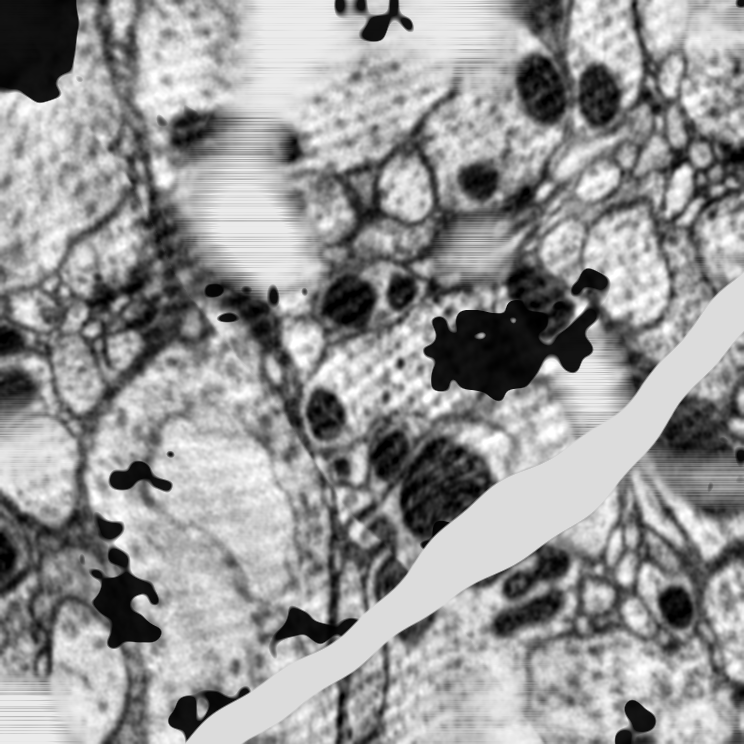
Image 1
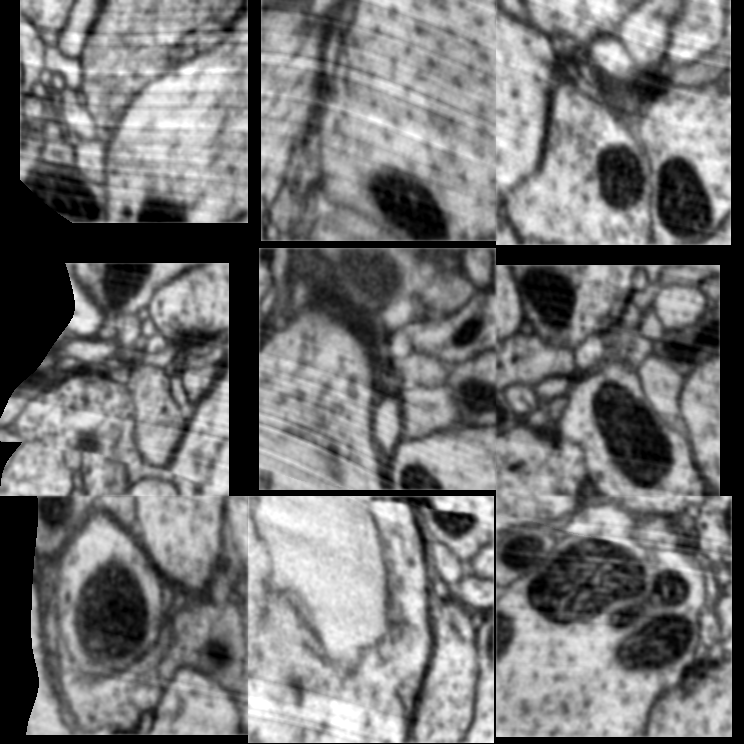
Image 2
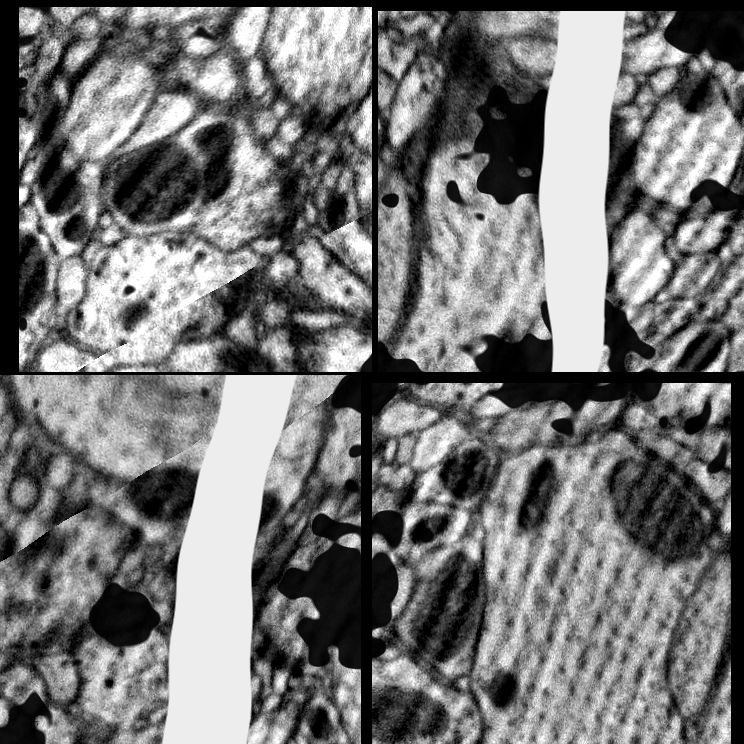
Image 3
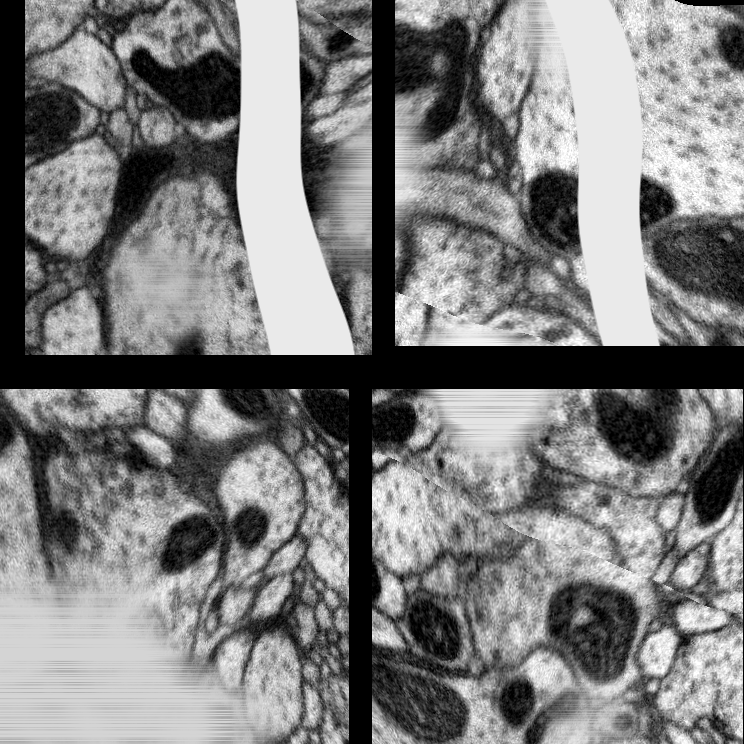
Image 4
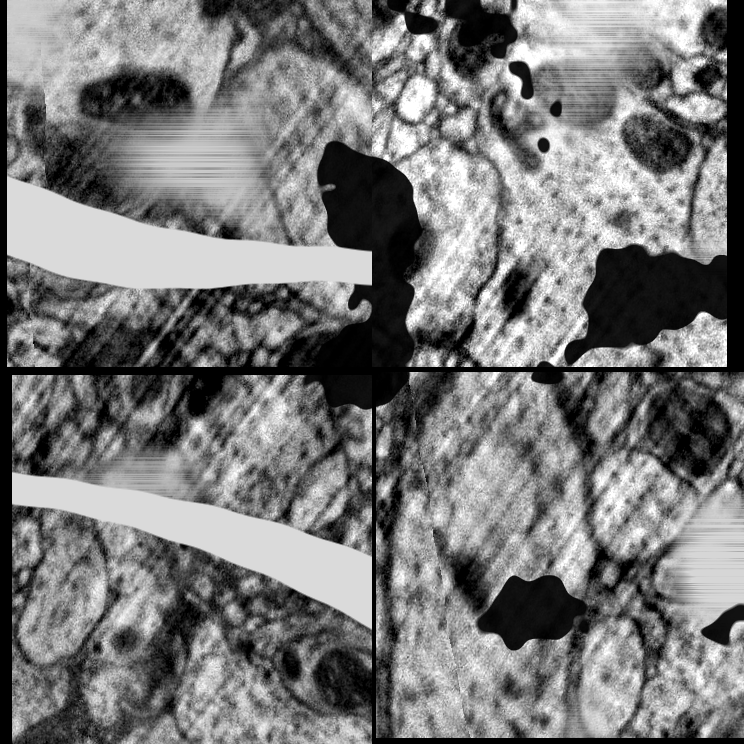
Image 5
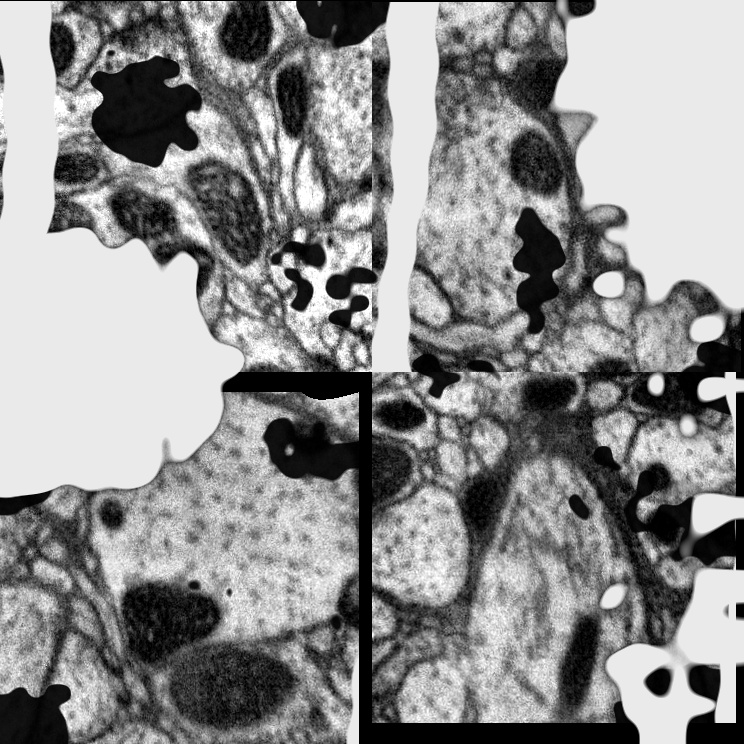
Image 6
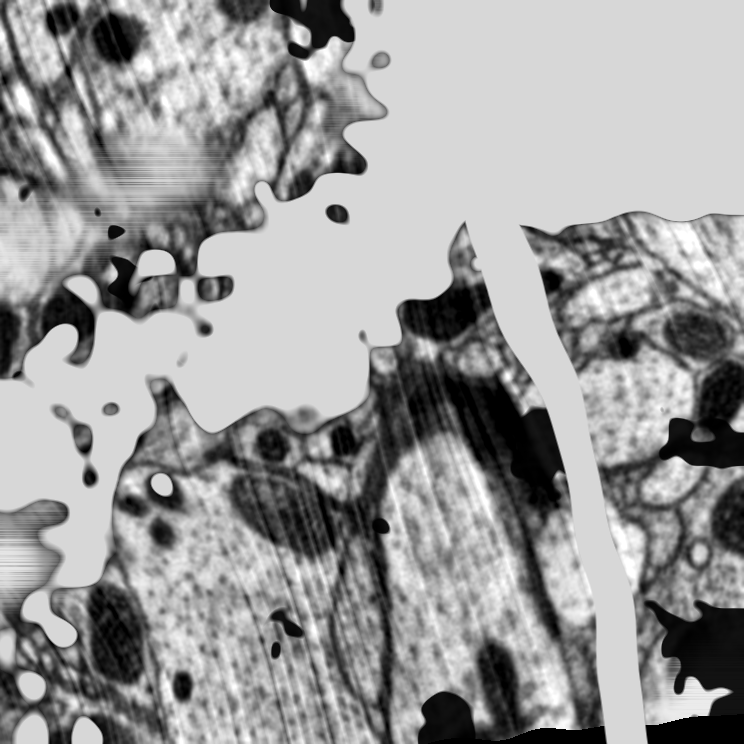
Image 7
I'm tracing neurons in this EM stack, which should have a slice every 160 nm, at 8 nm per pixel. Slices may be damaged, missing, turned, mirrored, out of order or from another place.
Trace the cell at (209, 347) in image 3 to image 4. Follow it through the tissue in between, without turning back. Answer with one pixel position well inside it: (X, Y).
(697, 618)

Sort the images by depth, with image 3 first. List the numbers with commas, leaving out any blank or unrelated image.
3, 7, 4, 6, 5, 1, 2

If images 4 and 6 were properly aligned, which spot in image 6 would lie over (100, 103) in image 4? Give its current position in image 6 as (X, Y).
(426, 448)

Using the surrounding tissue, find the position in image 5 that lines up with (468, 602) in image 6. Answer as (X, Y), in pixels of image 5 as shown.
(579, 558)

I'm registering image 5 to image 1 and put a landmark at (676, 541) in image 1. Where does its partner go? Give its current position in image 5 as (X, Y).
(383, 74)

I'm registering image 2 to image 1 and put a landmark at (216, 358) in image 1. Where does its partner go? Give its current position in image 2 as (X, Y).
(300, 382)

